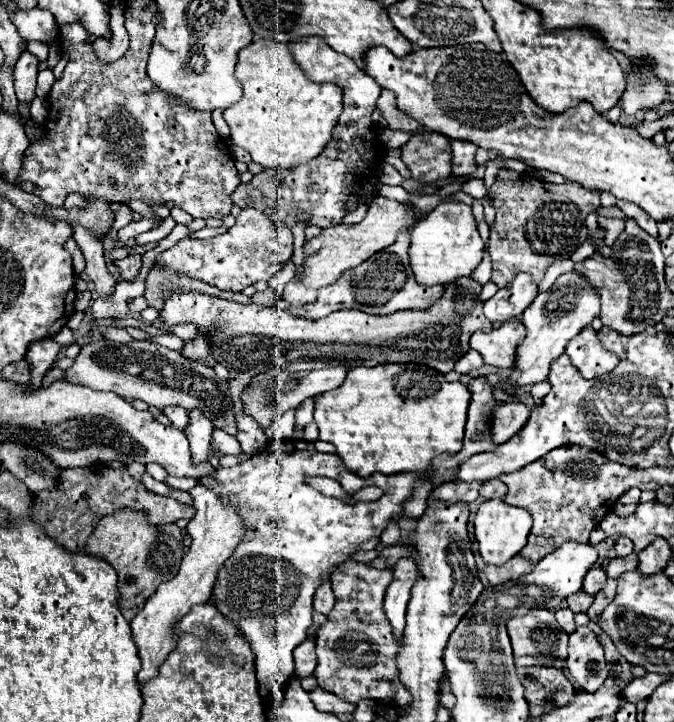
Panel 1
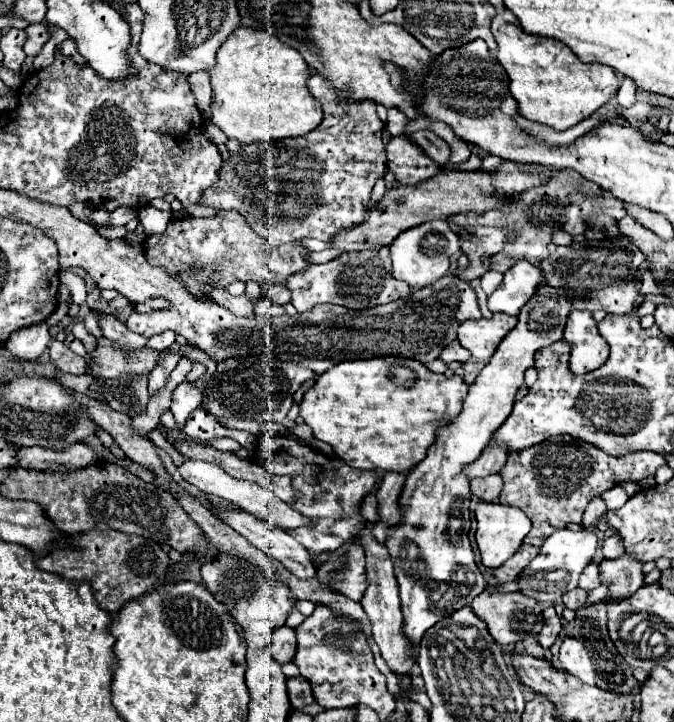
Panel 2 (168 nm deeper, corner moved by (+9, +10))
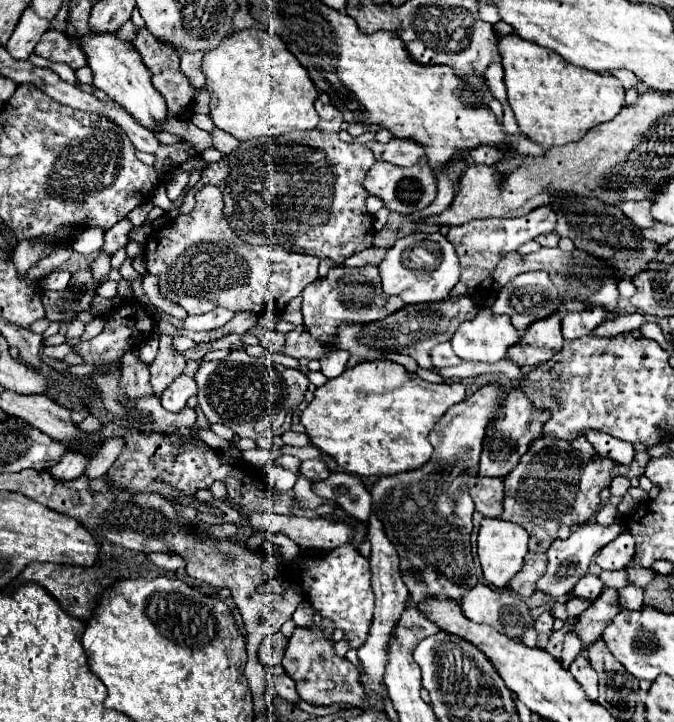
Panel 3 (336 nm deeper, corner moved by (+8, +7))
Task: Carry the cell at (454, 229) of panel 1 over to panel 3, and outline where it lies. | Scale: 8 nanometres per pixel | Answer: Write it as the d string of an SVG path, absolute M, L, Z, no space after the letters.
M441 233L407 235L399 239L379 265L379 273L383 293L387 293L389 297L391 295L401 297L405 305L443 301L449 297L449 291L457 285L461 277L457 253Z

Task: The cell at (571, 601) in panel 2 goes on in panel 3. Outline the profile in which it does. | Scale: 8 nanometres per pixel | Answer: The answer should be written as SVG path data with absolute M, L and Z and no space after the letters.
M571 597L571 599L567 601L567 613L569 613L571 619L573 619L573 617L579 617L579 615L583 613L583 609L587 609L587 607L591 607L591 601L587 601L587 599Z

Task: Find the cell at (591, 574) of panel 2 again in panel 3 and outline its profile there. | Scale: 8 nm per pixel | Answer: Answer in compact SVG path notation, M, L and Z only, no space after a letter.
M585 575L585 577L581 577L581 579L577 581L577 585L573 587L571 595L593 601L595 597L599 597L601 591L603 591L603 583L601 583L601 579L599 579L597 575Z

